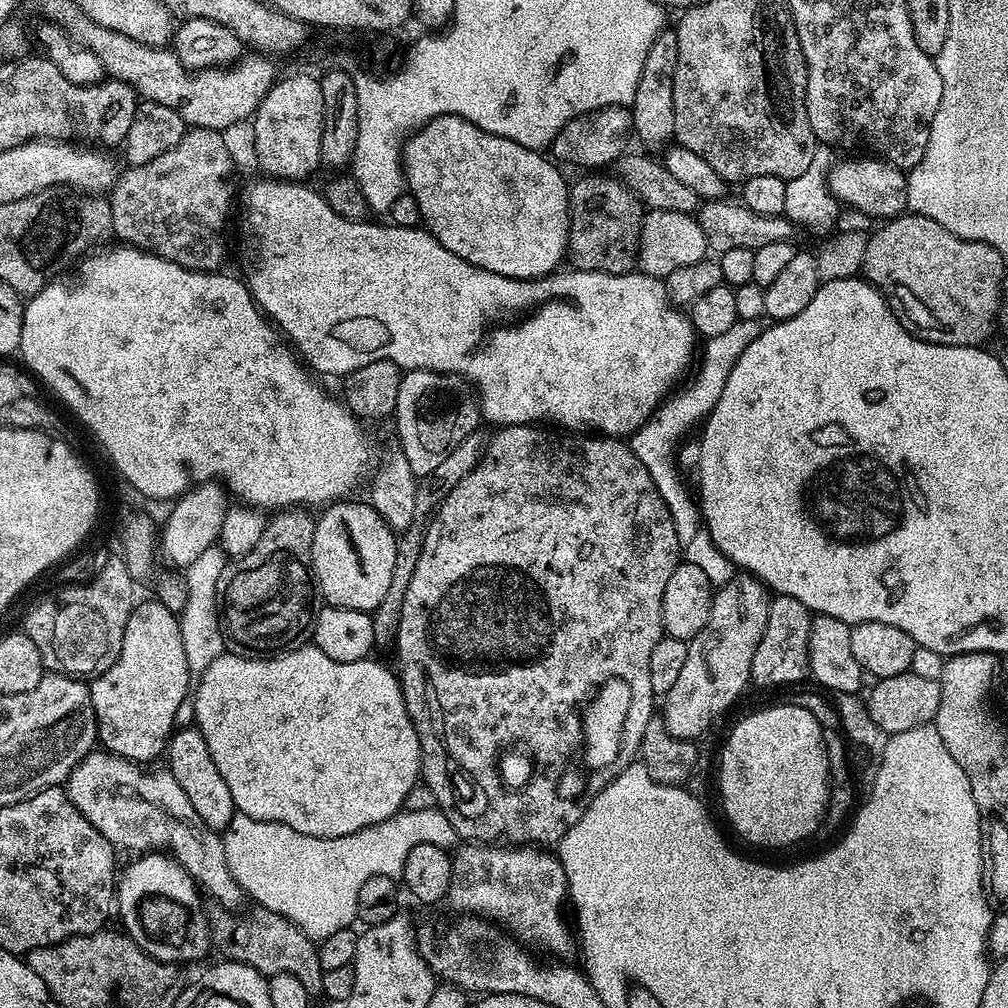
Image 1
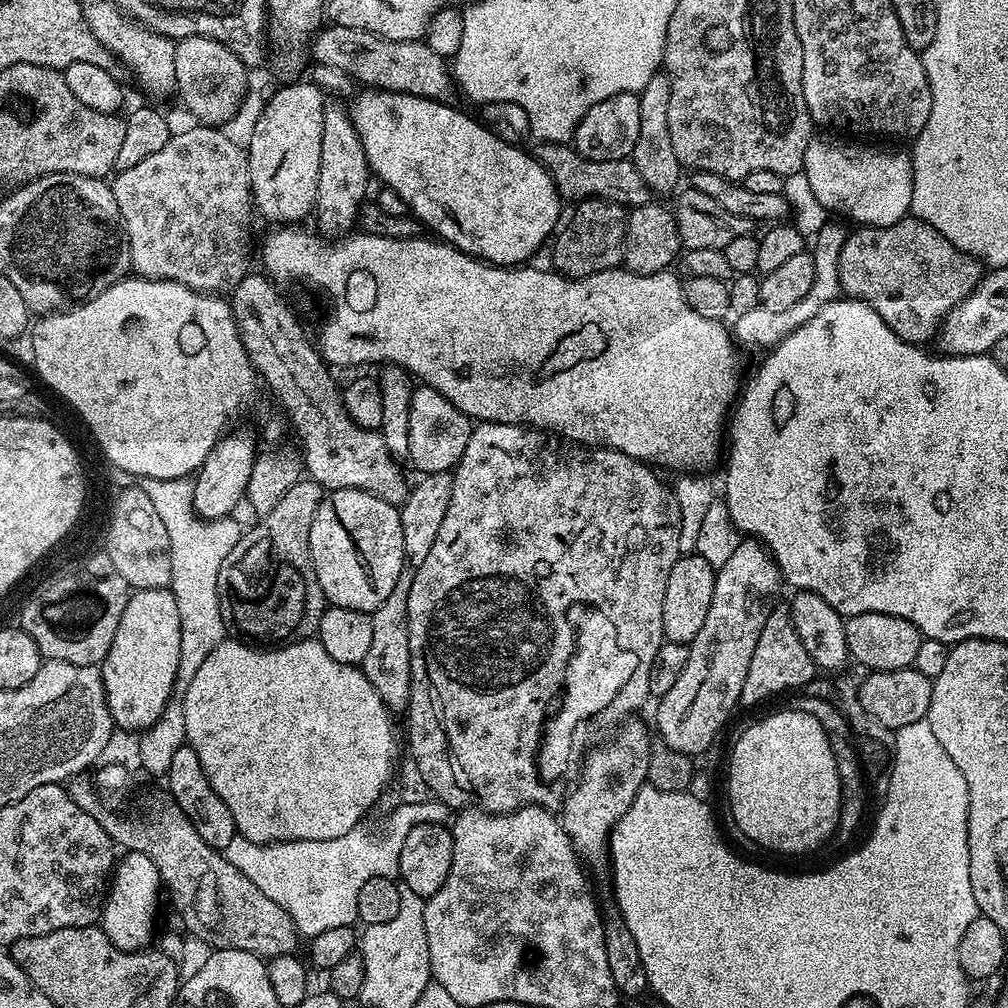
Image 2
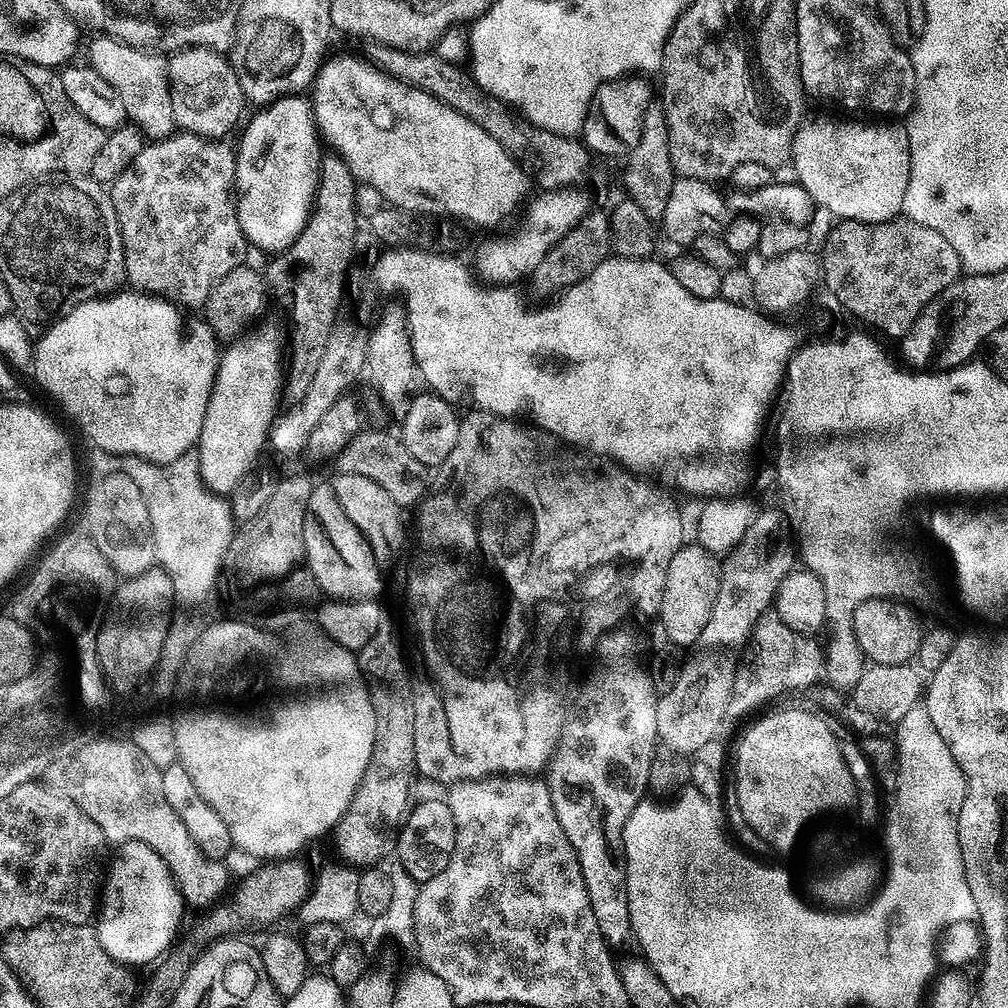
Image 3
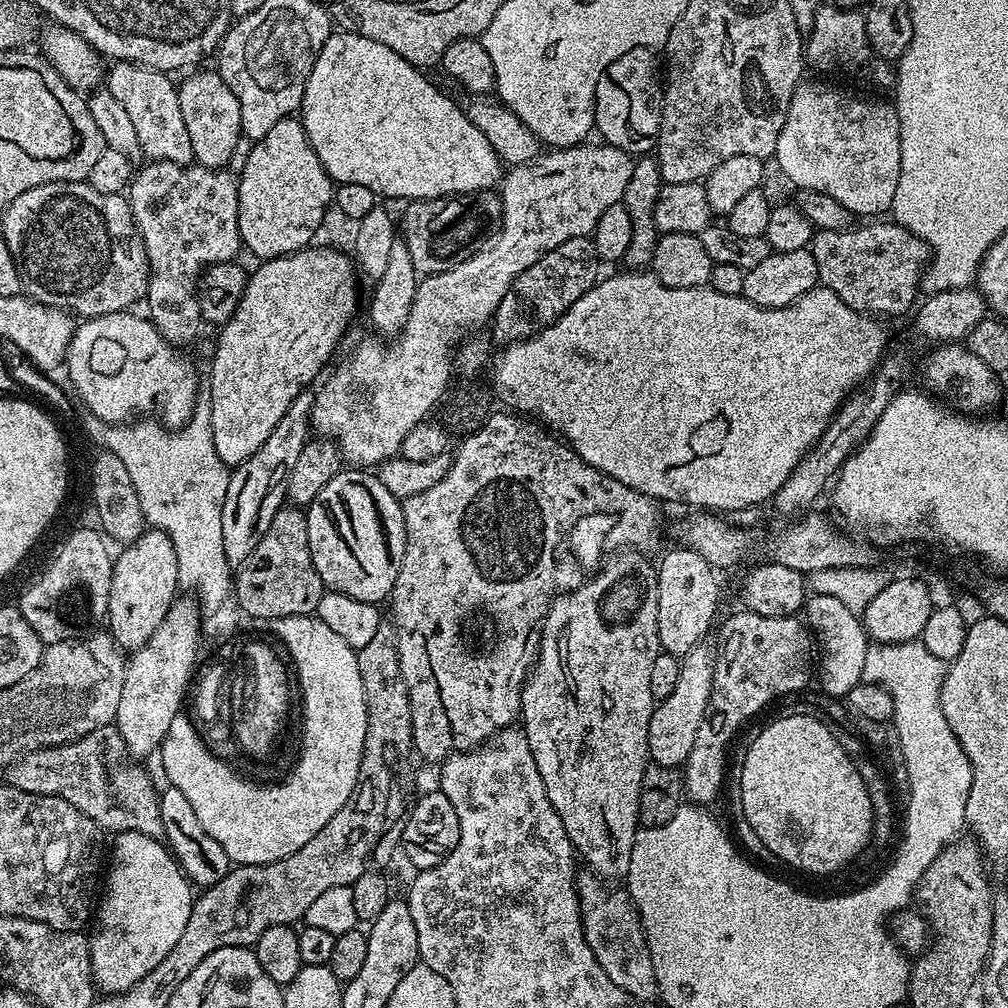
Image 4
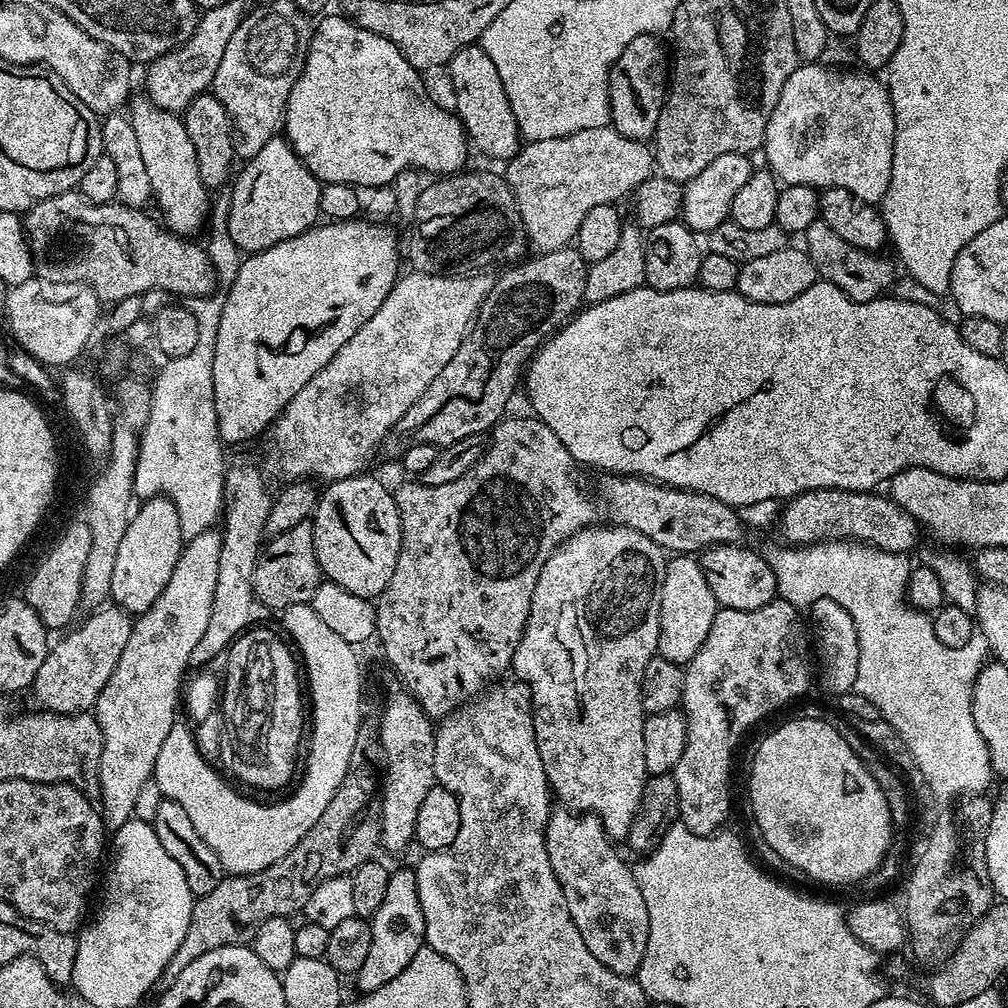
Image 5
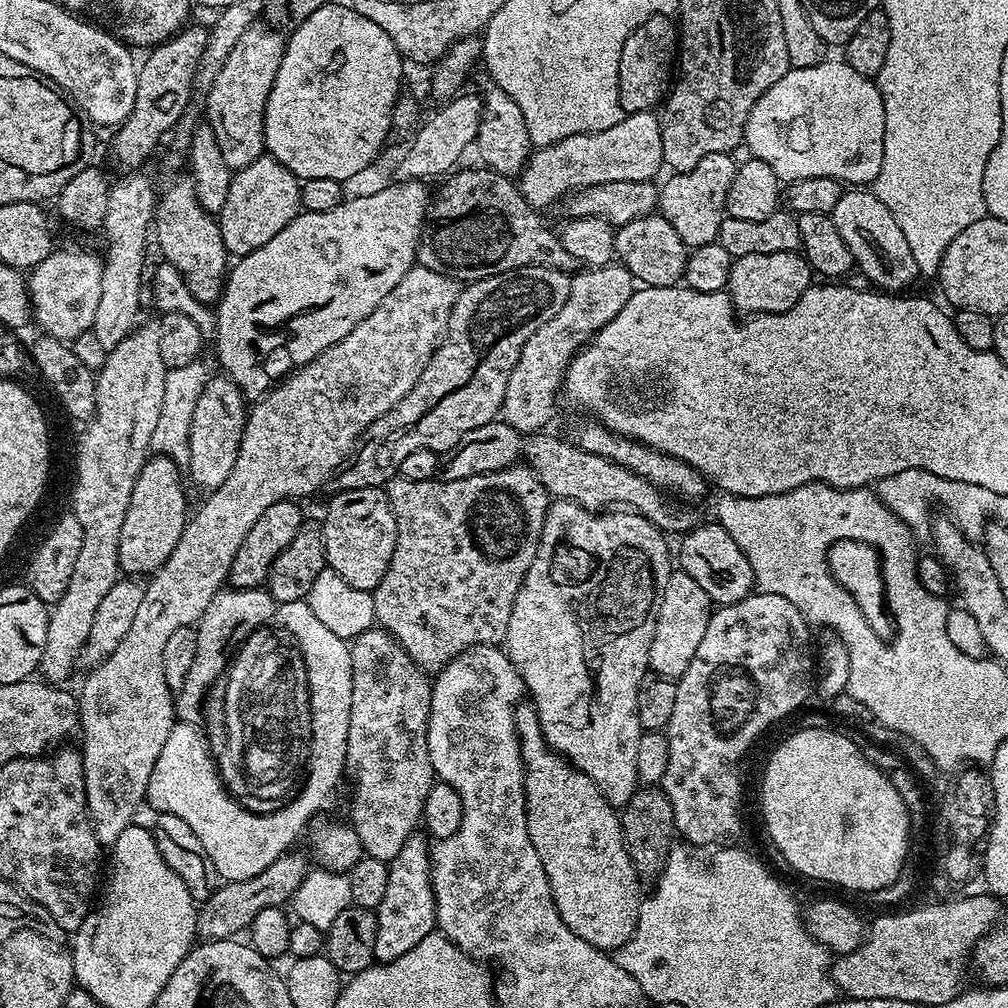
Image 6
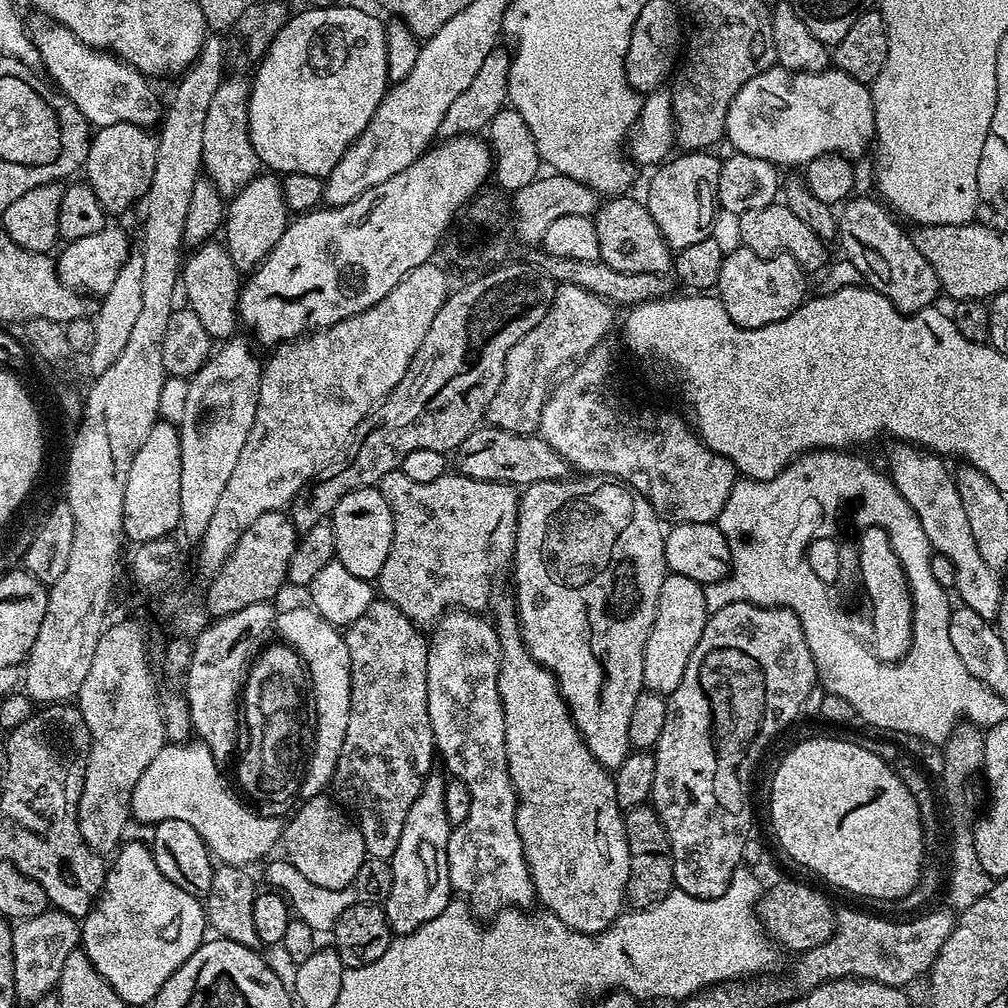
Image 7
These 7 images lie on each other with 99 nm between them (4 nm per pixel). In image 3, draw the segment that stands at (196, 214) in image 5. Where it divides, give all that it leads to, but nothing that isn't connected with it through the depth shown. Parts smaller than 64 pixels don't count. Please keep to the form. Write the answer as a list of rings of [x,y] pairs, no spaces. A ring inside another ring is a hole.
[[[103,34],[95,37],[92,44],[92,60],[90,67],[114,90],[118,90],[118,98],[122,98],[122,106],[126,106],[128,120],[135,124],[149,141],[166,140],[177,131],[174,118],[174,106],[170,102],[170,82],[168,81],[168,60],[163,55],[145,52],[142,48],[132,48],[121,40],[111,40]]]

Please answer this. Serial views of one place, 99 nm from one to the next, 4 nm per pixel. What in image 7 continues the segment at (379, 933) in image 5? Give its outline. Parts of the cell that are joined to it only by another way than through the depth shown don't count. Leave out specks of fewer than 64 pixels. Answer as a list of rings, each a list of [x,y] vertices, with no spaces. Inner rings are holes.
[[[438,772],[428,773],[418,798],[414,798],[414,806],[410,806],[410,814],[406,814],[406,822],[402,825],[398,850],[394,850],[390,861],[394,886],[382,907],[397,937],[409,936],[418,930],[418,926],[430,922],[430,918],[438,918],[438,914],[442,914],[454,899],[448,869],[448,843],[454,826],[446,818],[446,780]]]

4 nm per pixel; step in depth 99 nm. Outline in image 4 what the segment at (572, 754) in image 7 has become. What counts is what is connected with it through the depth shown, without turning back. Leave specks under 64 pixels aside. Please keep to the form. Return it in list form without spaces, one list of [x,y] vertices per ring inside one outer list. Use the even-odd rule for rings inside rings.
[[[595,874],[581,875],[576,881],[576,893],[580,899],[580,917],[584,937],[598,958],[598,966],[606,970],[606,978],[614,982],[636,1001],[656,1000],[656,975],[654,962],[650,958],[648,939],[636,907],[632,905],[627,891],[611,892],[609,885]],[[608,887],[608,888],[607,888]]]

